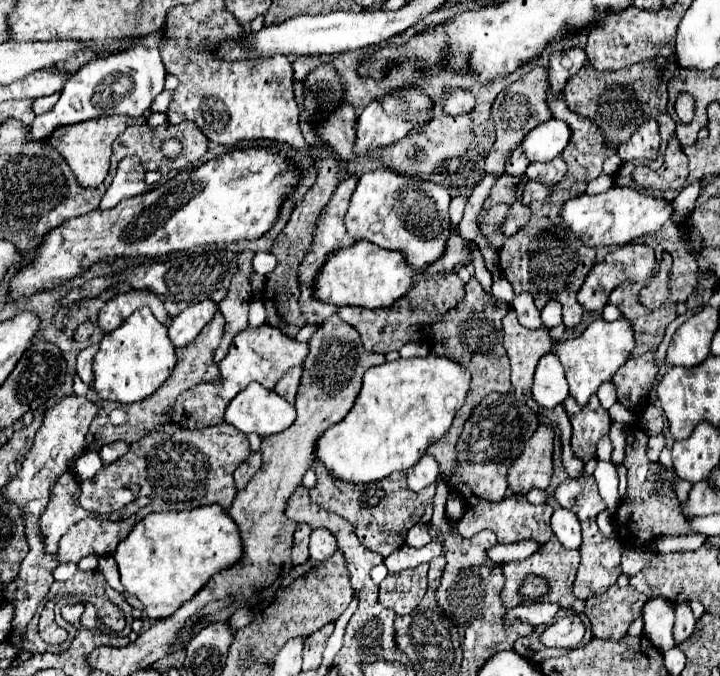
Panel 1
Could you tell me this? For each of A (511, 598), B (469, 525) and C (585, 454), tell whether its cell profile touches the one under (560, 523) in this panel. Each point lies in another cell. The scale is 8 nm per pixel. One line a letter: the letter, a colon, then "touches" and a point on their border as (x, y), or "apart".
A: touches (563, 544)
B: touches (550, 522)
C: apart

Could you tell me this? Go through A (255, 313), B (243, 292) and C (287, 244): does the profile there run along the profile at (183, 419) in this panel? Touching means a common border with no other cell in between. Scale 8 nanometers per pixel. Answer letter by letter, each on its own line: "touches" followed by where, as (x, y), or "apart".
A: touches (257, 326)
B: touches (231, 343)
C: touches (280, 330)

